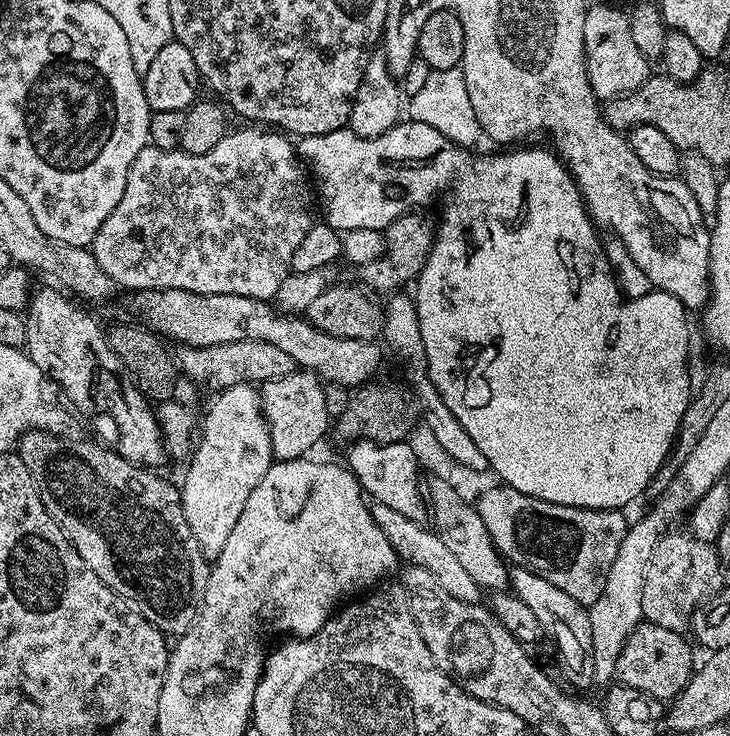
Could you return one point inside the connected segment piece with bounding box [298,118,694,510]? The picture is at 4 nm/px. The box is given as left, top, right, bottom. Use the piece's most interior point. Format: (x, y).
(575, 393)

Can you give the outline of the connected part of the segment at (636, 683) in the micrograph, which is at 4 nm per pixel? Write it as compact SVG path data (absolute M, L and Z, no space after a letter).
M641 622L630 634L630 638L626 638L622 654L618 654L615 679L634 690L650 694L655 700L661 702L675 700L691 680L694 671L693 645L691 643L688 645L680 636L683 635L675 628Z

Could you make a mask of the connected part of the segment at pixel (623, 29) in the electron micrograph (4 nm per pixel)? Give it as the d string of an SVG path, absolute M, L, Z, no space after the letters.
M589 3L584 27L584 61L592 92L601 102L638 90L650 75L650 60L638 50L628 19L624 12L622 14L608 4Z

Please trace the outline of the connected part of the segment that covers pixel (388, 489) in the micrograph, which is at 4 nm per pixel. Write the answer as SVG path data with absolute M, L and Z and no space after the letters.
M358 440L351 445L352 448L348 452L348 460L346 466L356 476L360 487L375 503L382 503L384 506L390 506L398 513L404 514L406 518L416 521L423 521L426 514L426 496L422 491L422 480L420 484L420 464L416 461L416 452L411 448L411 443L401 442L399 444L375 444L369 440Z

